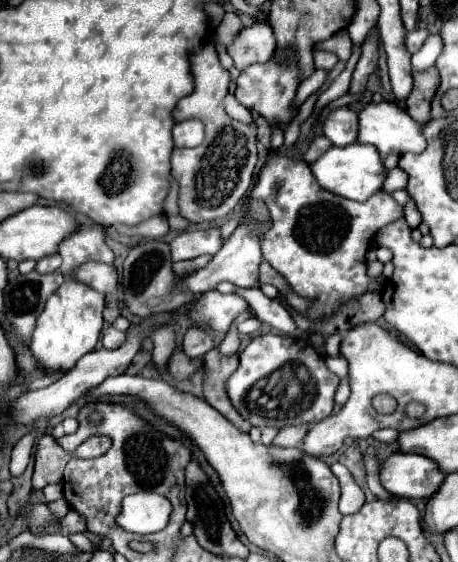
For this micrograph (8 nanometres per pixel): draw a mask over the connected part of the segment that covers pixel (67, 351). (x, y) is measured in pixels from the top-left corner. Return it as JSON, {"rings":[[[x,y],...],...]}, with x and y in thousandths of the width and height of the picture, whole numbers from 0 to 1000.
{"rings":[[[142,498],[124,520],[107,527],[94,555],[81,562],[76,587],[68,594],[68,626],[85,641],[94,658],[151,658],[181,630],[199,626],[221,598],[225,584],[229,527],[199,509]]]}

